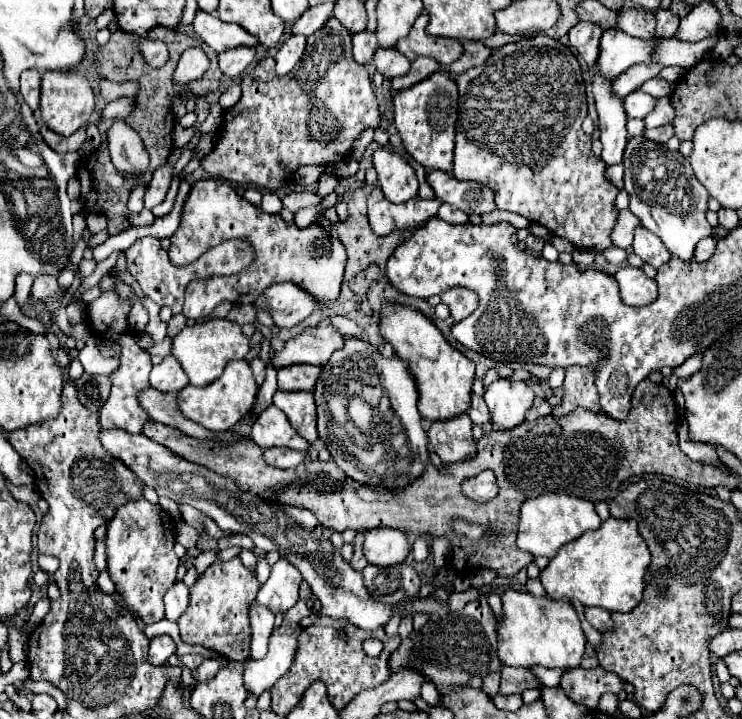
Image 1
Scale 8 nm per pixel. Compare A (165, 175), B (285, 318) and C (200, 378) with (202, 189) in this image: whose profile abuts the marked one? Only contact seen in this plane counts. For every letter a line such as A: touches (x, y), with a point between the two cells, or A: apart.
A: apart
B: touches (295, 285)
C: touches (201, 320)

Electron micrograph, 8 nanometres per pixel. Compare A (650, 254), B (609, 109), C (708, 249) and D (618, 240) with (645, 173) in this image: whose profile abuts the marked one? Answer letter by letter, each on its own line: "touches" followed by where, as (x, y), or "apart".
A: touches (659, 239)
B: touches (624, 150)
C: touches (697, 244)
D: touches (634, 215)

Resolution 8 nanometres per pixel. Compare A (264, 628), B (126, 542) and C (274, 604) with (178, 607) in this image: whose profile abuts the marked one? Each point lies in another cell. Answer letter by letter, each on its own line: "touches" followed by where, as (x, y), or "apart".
A: apart
B: touches (163, 598)
C: apart

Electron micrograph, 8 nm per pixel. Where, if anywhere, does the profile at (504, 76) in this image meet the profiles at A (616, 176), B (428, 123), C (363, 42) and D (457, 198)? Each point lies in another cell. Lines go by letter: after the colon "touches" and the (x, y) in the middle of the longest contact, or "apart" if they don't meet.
A: touches (609, 181)
B: touches (455, 121)
C: apart
D: touches (479, 183)

